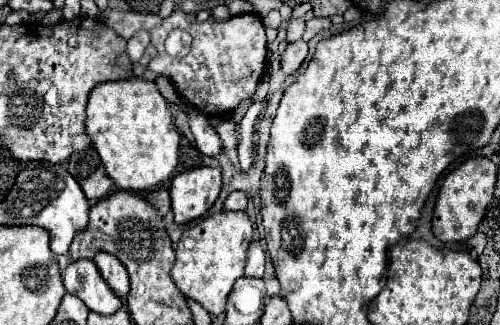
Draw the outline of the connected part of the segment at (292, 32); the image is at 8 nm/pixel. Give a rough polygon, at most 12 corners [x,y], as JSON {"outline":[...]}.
{"outline":[[291,19],[287,41],[295,43],[305,31],[305,19]]}

